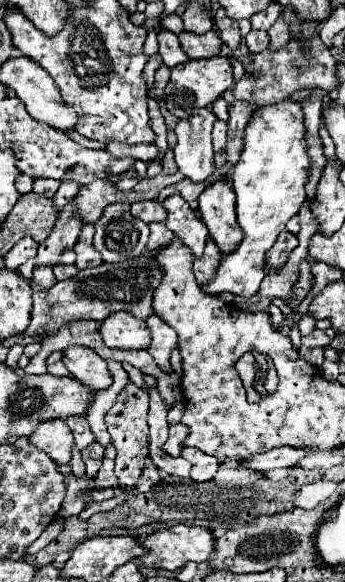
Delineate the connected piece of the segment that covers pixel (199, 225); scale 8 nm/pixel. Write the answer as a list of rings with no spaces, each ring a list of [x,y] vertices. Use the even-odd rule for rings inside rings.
[[[179,193],[169,195],[163,201],[163,207],[167,209],[165,225],[193,251],[195,257],[201,257],[205,239],[209,235],[205,223],[195,215],[195,211],[189,207],[189,203]]]

